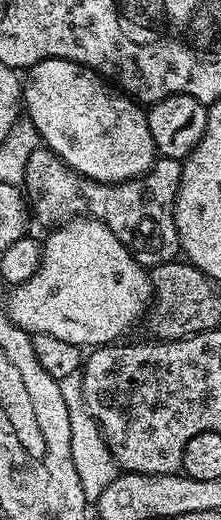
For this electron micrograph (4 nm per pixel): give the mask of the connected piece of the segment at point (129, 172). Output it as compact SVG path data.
M70 60L34 64L23 80L23 112L38 131L40 143L87 180L100 184L134 180L158 159L146 109L82 64Z

